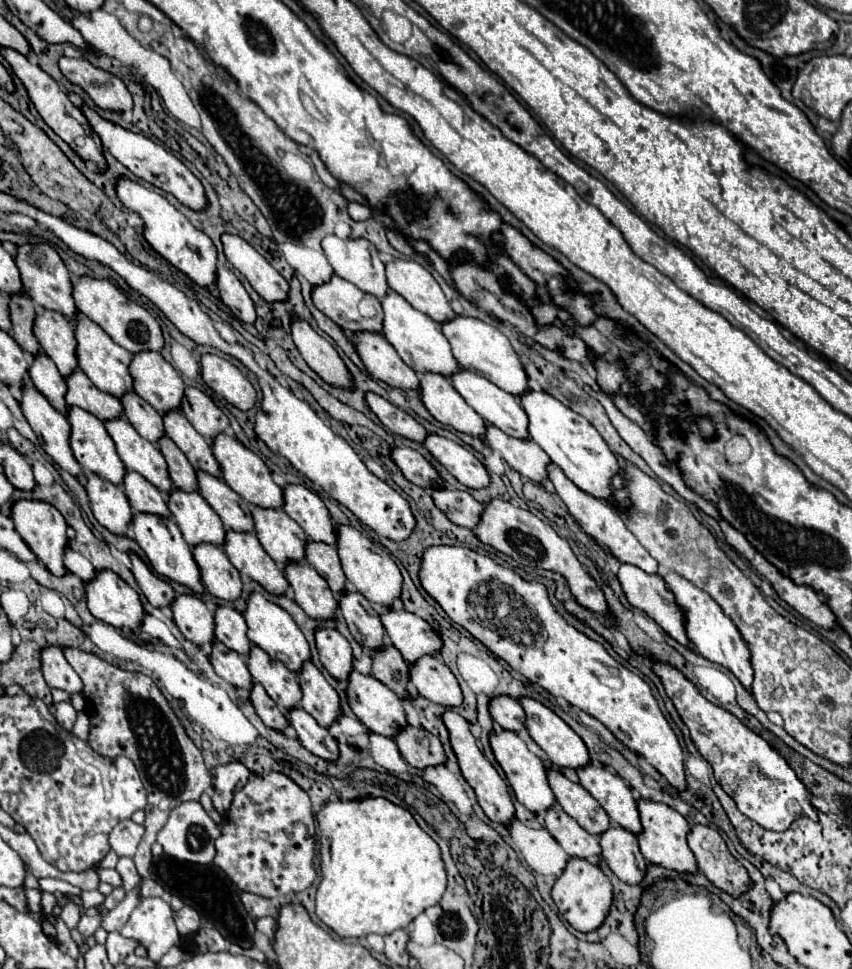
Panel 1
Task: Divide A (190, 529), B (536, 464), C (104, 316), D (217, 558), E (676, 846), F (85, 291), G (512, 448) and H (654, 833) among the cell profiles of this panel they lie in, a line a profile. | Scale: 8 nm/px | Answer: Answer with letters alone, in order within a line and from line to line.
A
B G
C F
D
E H

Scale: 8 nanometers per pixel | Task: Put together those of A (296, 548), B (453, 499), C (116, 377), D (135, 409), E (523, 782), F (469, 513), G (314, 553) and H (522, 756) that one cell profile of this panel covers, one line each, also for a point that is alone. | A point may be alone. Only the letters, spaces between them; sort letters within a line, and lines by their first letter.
A
B F
C
D
E H
G

